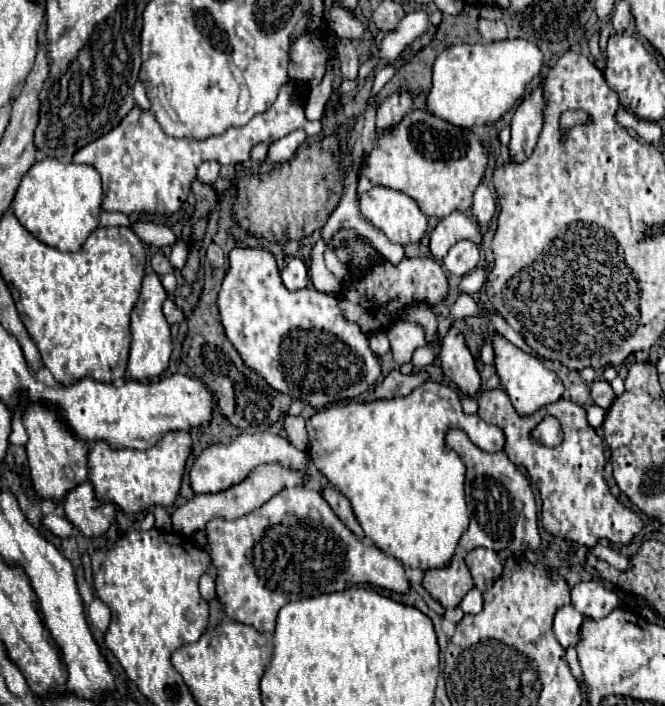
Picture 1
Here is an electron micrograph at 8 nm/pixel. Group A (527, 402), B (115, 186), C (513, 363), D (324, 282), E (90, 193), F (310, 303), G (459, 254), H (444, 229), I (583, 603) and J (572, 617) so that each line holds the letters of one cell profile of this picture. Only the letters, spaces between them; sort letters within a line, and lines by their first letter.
A C
B
D
E
F
G
H
I
J

